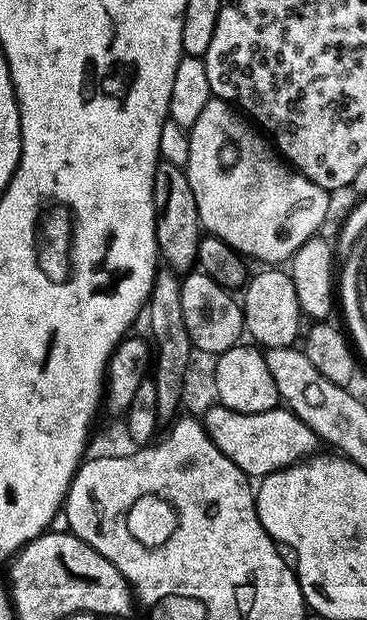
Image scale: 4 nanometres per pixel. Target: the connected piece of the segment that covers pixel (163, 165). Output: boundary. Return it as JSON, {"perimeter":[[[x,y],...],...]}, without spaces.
{"perimeter":[[[164,161],[157,164],[153,173],[153,205],[160,260],[176,273],[190,272],[197,264],[201,228],[197,200],[193,197],[193,189],[189,189],[189,177],[182,166]]]}

